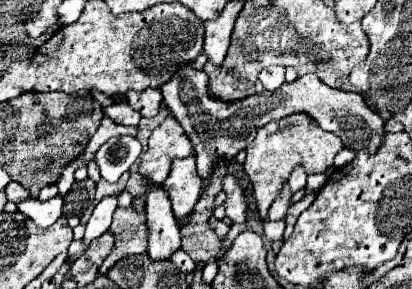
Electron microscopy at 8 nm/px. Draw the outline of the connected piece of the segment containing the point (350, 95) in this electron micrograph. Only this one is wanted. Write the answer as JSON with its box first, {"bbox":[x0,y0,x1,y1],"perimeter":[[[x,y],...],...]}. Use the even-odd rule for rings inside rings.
{"bbox":[161,64,385,192],"perimeter":[[[193,64],[181,66],[169,82],[161,86],[161,94],[165,104],[169,106],[171,114],[177,118],[177,122],[183,126],[185,134],[189,136],[195,158],[197,158],[197,172],[203,180],[203,192],[209,186],[209,176],[217,168],[221,160],[233,160],[237,152],[245,150],[249,142],[253,142],[255,132],[269,124],[271,120],[285,118],[289,114],[303,112],[311,116],[321,128],[337,134],[343,144],[351,150],[367,148],[369,152],[377,150],[381,146],[381,138],[385,134],[385,120],[373,112],[361,94],[357,92],[343,92],[333,90],[325,86],[319,78],[313,74],[305,74],[297,78],[295,82],[285,82],[275,92],[261,92],[255,96],[249,96],[241,102],[217,102],[207,92],[207,74],[203,68],[193,68]]]}

